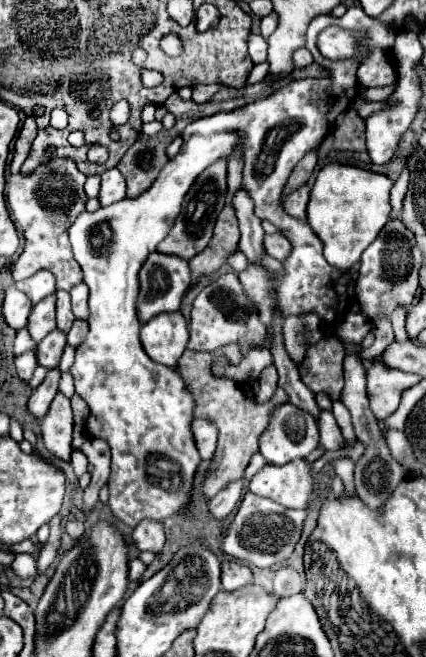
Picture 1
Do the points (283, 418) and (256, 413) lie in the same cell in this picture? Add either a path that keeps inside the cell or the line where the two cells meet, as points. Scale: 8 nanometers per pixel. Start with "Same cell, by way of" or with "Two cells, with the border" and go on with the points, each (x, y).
Two cells, with the border (259, 453), (260, 437), (267, 429), (275, 410), (279, 406), (289, 403)

